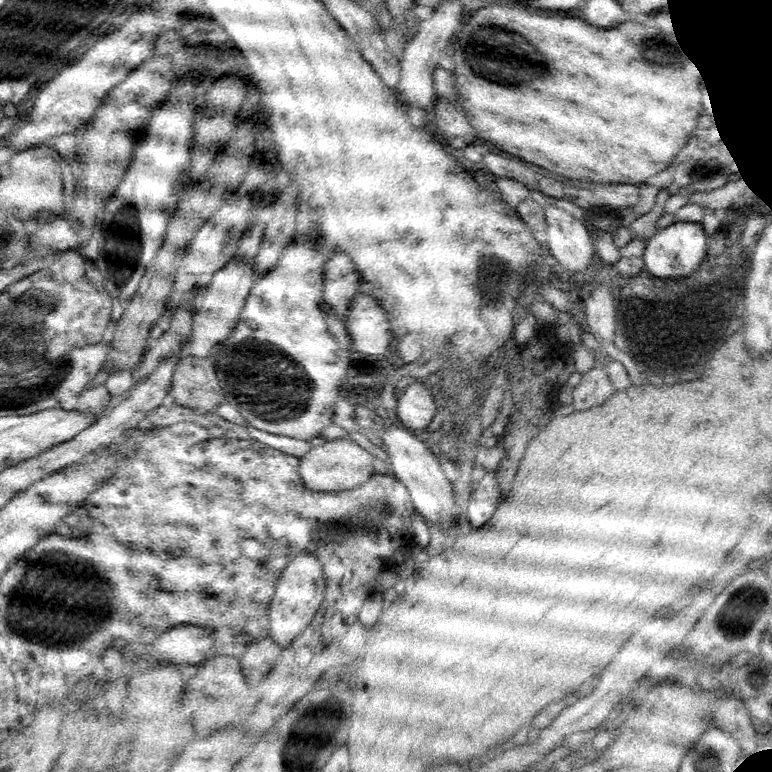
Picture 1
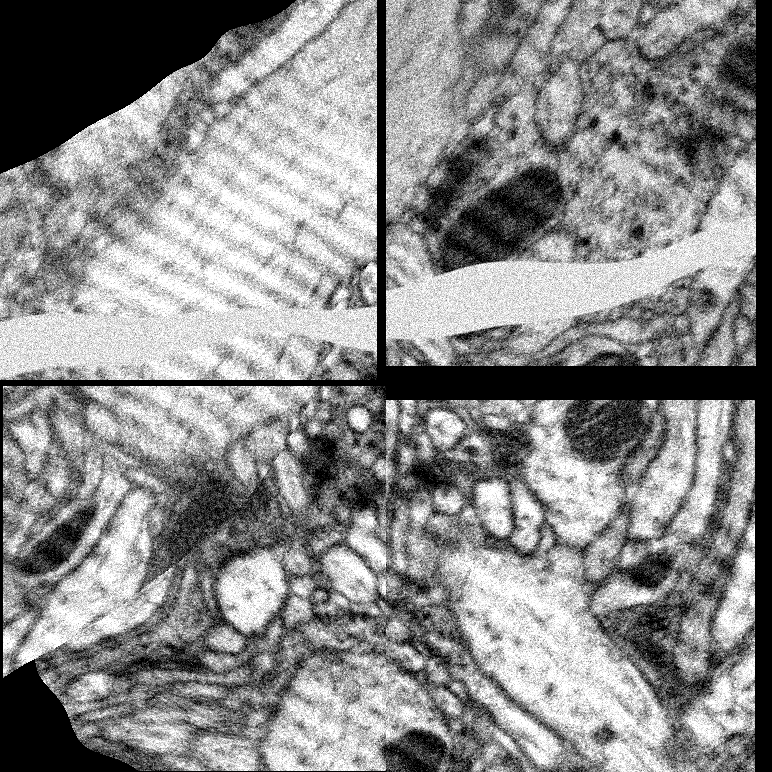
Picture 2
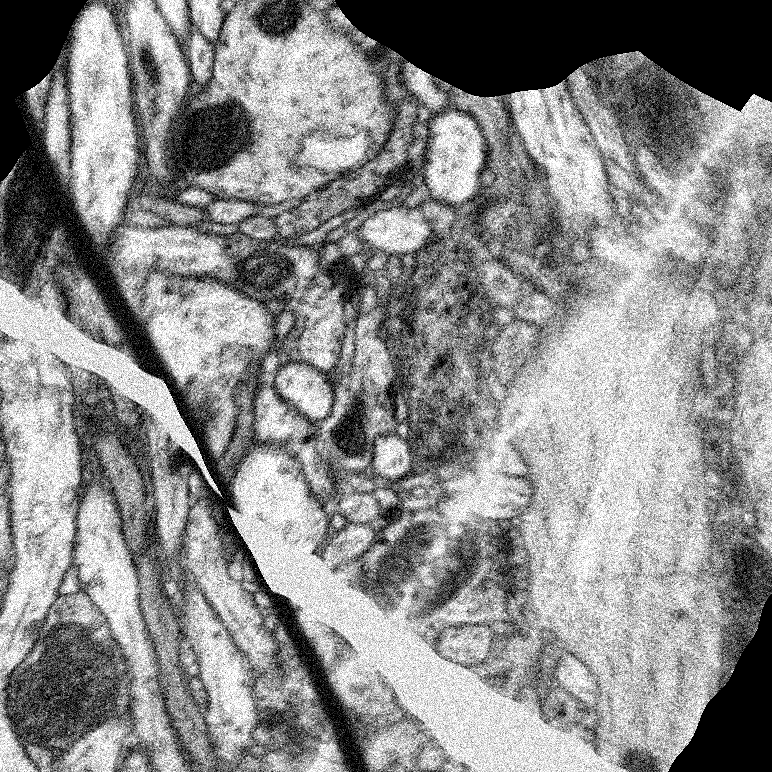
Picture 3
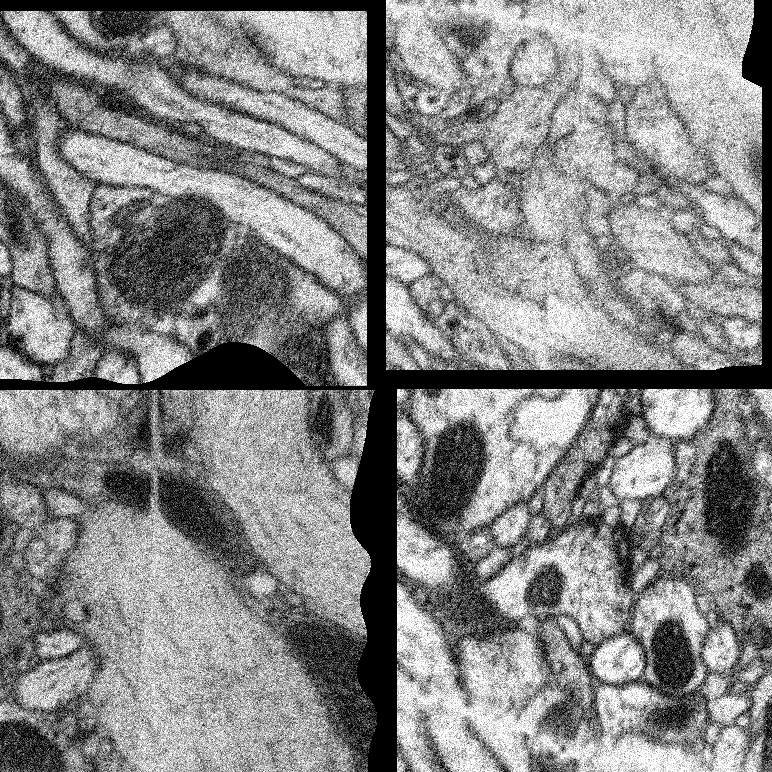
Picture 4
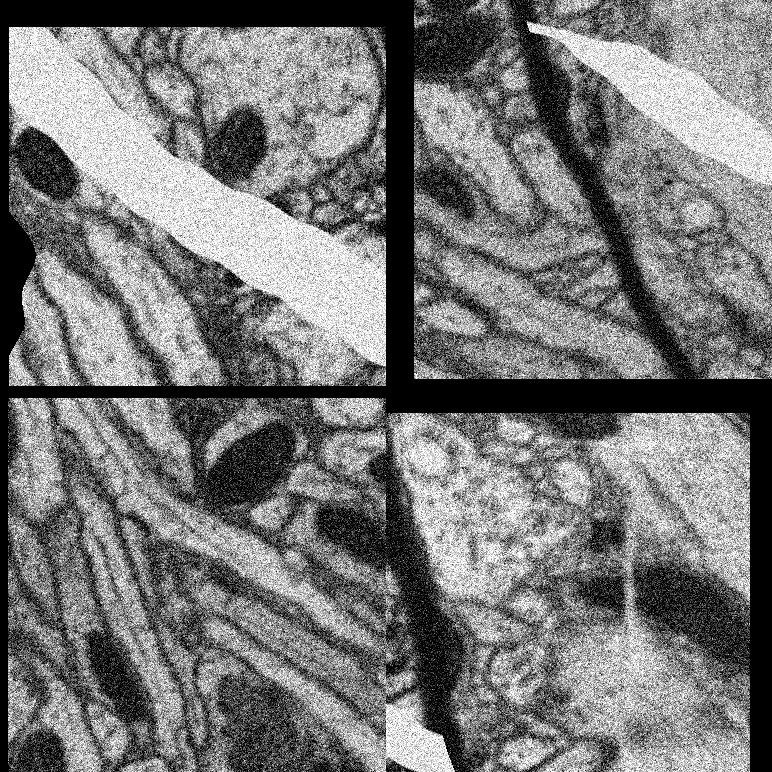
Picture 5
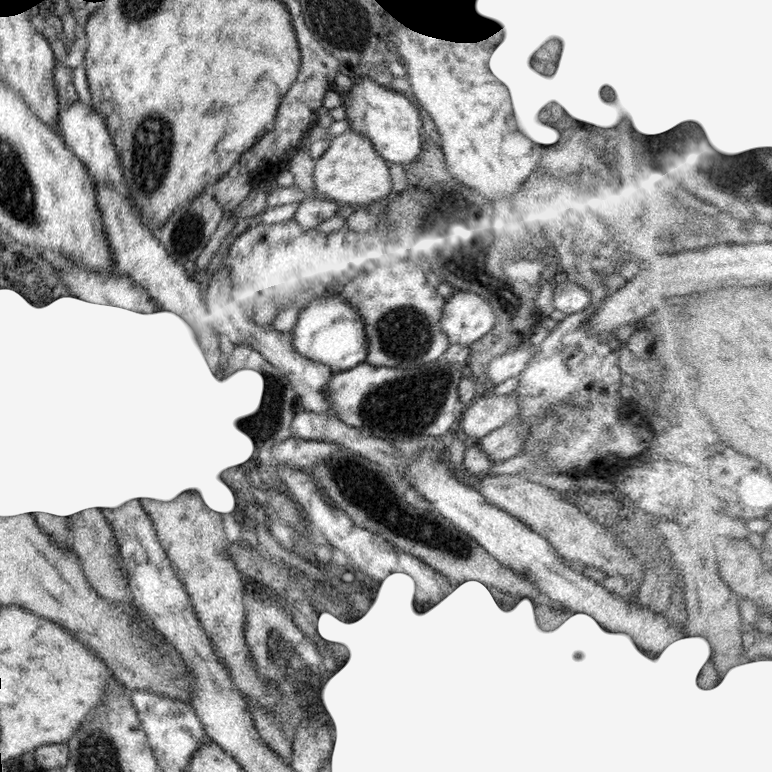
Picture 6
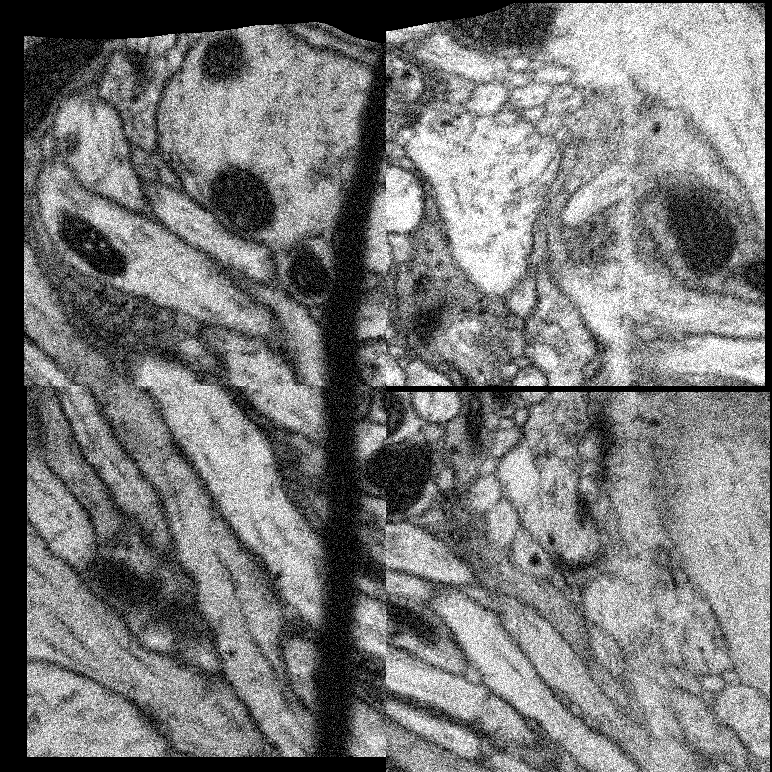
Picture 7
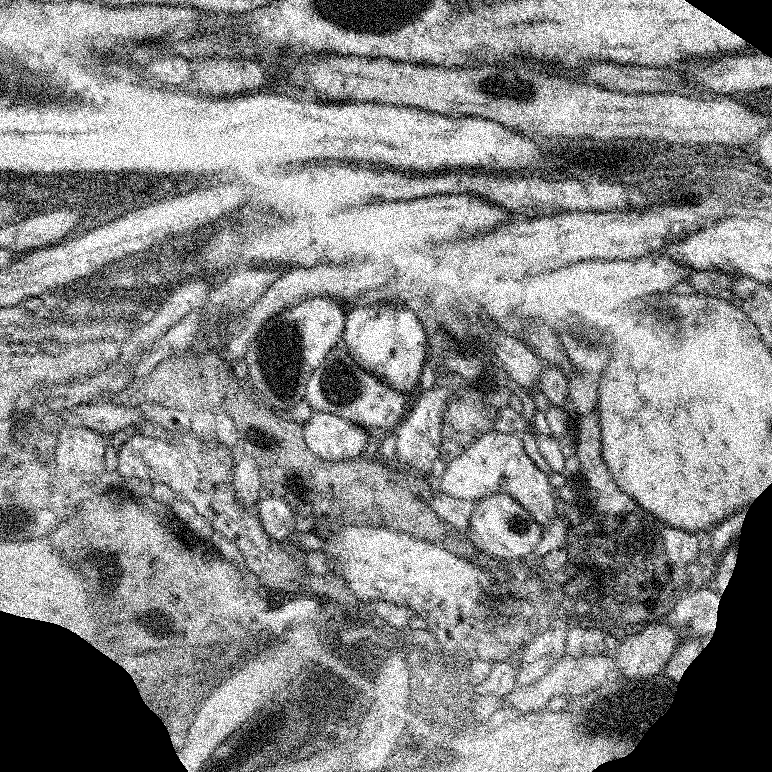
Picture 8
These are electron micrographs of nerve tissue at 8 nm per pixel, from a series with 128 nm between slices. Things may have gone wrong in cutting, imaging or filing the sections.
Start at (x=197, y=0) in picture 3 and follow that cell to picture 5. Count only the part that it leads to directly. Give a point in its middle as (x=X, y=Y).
(x=166, y=80)

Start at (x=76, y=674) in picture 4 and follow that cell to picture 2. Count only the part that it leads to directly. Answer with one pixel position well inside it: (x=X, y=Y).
(x=405, y=256)

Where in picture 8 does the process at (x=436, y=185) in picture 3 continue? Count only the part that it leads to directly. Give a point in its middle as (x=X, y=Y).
(x=499, y=527)

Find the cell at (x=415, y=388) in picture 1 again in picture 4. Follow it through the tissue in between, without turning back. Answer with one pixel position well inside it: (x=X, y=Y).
(x=721, y=651)

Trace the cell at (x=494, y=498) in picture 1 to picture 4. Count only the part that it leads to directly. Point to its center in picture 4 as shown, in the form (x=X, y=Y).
(x=61, y=644)

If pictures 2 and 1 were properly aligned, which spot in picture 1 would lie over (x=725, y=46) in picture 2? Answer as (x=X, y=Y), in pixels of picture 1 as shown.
(x=85, y=627)

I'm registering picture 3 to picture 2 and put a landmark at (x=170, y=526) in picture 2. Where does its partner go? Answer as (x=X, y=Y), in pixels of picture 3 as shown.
(x=539, y=184)

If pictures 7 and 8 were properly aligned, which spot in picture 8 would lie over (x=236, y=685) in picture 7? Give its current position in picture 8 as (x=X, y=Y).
(x=237, y=15)

